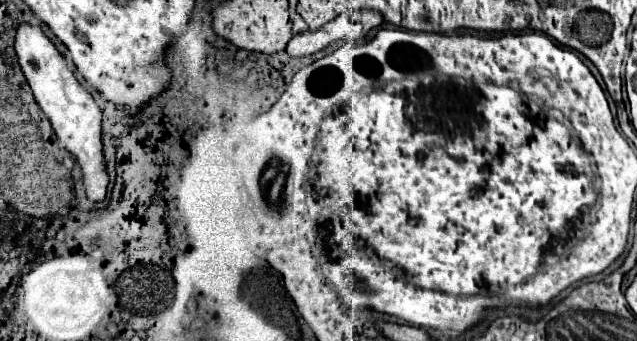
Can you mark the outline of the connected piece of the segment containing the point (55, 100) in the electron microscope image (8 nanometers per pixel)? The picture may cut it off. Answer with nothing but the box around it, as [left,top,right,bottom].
[16,25,108,203]

